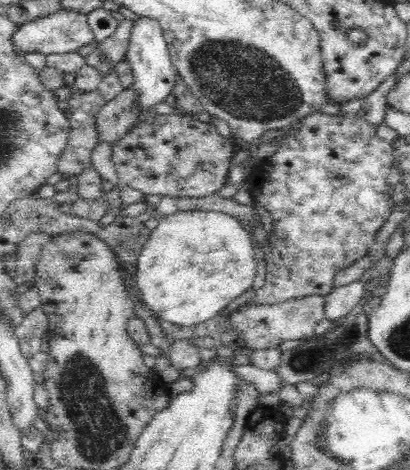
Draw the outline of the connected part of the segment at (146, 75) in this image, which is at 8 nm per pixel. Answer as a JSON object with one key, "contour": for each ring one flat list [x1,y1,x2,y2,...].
{"contour":[[139,16,139,20,133,24,126,58,131,64,135,78,132,86,139,93,137,105,139,105,141,112,137,122,151,122,158,117,153,106,163,103,167,96,173,93,173,88,176,87,178,80,178,72,170,60,170,51,158,20,153,20,152,17]]}

